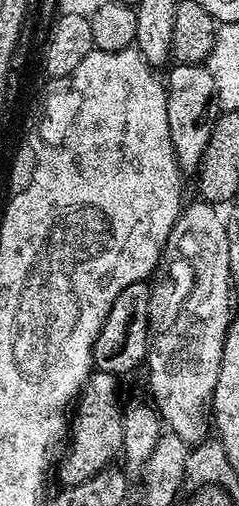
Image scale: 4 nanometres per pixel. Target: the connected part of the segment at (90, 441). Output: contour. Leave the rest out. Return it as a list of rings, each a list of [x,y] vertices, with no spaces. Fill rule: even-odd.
[[[109,375],[100,378],[99,395],[95,395],[91,399],[90,390],[84,389],[80,391],[78,402],[73,407],[73,418],[69,423],[69,446],[66,448],[65,454],[57,465],[57,475],[59,471],[59,479],[65,487],[76,487],[77,484],[84,484],[85,481],[91,480],[97,473],[112,466],[120,458],[122,447],[122,419],[124,412],[124,404],[119,403],[119,383],[120,376]],[[91,399],[91,408],[88,409],[85,404]],[[87,423],[87,440],[83,440],[83,426]],[[67,455],[67,456],[66,456]]]

